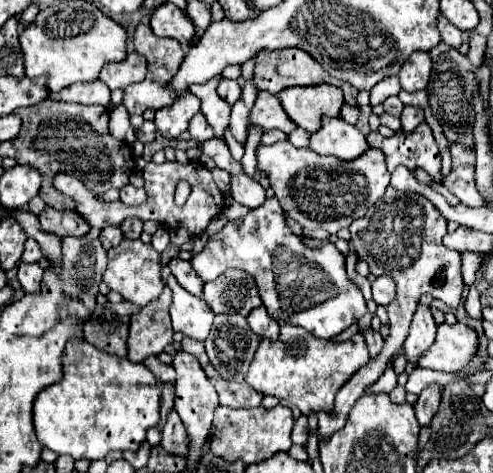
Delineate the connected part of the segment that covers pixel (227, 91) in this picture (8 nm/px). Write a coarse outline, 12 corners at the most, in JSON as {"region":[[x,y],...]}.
{"region":[[221,78],[217,92],[227,104],[235,104],[241,88],[235,80]]}

